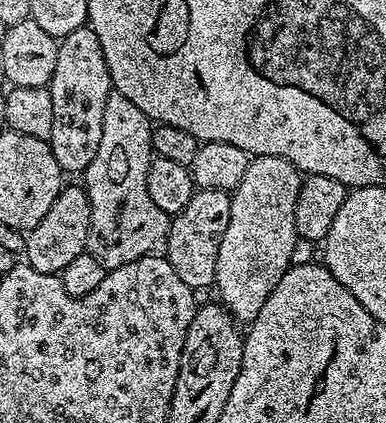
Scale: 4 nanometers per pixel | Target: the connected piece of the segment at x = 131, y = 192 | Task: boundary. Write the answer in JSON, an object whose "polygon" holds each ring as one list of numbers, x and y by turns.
{"polygon":[[147,139,128,140,120,145,108,142,101,152,94,154,94,162,90,162,90,166,82,173,88,201,92,204,86,250,94,258,98,258,98,262,102,262,105,270,126,266,126,262,134,262,143,256,163,253,164,243,168,240,170,217,162,210,158,210,158,206,154,206,153,200,150,199,150,190,146,190,145,169,140,167,128,168,125,172,104,172,105,158,137,160,140,166,144,166,153,155]]}

